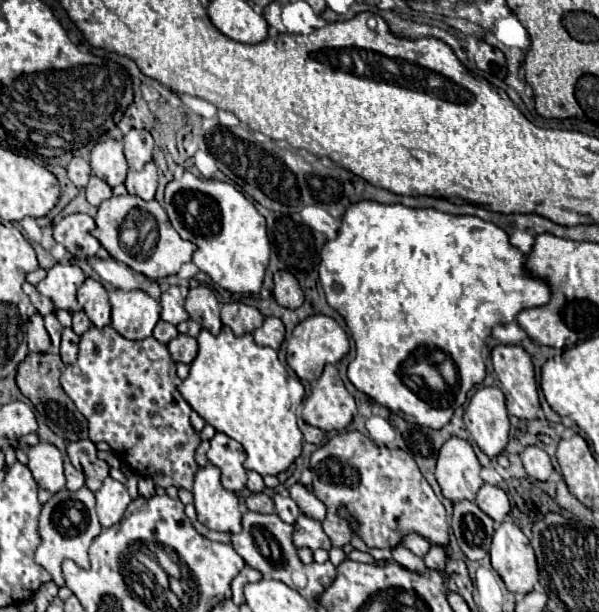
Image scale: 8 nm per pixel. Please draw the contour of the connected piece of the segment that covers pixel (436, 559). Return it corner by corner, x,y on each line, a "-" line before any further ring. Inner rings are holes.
432,545
432,549
428,551
428,555
424,557
424,563
426,563
426,567
428,569
434,569
434,571
442,571
444,569
444,565
446,565
446,553
444,553
444,549
442,547
438,547
438,545

